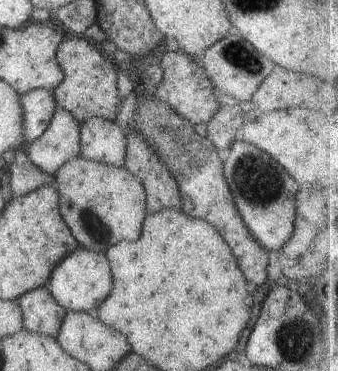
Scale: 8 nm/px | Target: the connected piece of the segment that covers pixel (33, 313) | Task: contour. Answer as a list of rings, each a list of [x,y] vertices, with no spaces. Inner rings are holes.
[[[43,287],[27,291],[17,300],[22,312],[22,328],[52,337],[59,334],[66,310],[61,308],[52,294]]]

